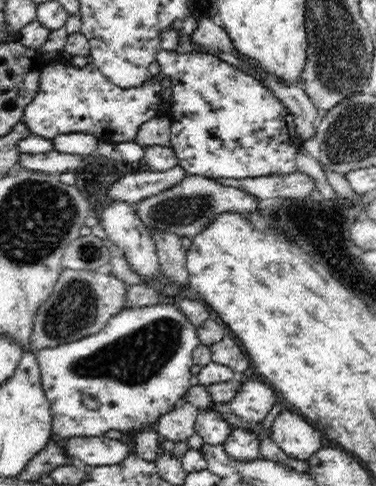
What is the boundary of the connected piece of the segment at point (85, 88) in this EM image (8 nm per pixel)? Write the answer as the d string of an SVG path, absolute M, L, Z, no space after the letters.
M49 62L41 70L38 92L32 103L25 107L22 122L30 130L30 134L46 139L53 139L59 134L86 132L99 141L114 144L132 142L144 122L148 122L152 116L158 117L161 114L163 90L160 85L163 78L162 74L159 74L157 78L150 78L142 86L123 89L107 80L92 64L87 64L86 67L72 67L66 62Z

